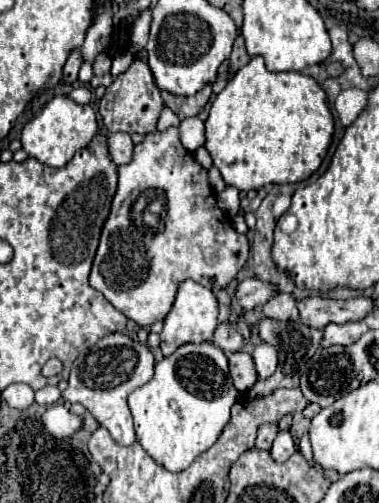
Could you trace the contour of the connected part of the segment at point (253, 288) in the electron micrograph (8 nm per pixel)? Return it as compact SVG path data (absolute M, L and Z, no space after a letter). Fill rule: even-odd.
M245 278L239 282L235 290L235 300L243 310L253 310L259 304L265 304L269 298L277 294L277 288L271 284L265 284L257 278Z

